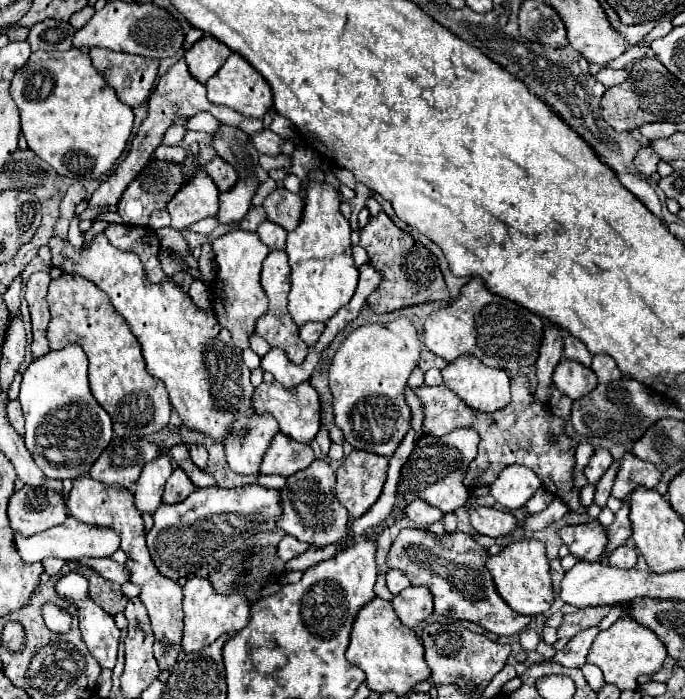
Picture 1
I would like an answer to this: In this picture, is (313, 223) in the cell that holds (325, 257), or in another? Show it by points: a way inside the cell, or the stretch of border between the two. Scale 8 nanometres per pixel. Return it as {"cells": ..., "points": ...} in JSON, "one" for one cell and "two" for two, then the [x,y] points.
{"cells":"one","points":[[328,247]]}

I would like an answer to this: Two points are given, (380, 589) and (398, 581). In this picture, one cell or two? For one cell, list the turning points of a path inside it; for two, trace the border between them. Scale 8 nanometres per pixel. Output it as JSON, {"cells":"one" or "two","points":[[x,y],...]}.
{"cells":"two","points":[[386,574],[387,589],[389,589],[389,591],[391,591],[391,593],[395,595]]}

